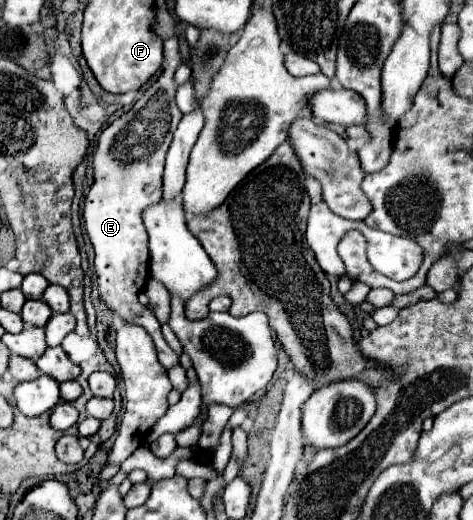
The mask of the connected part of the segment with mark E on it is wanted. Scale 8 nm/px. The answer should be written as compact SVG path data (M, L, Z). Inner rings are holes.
M178 36L164 40L164 68L158 80L144 92L144 96L114 120L98 138L98 148L94 152L94 184L86 196L84 222L94 246L94 270L100 290L100 298L106 306L116 312L122 320L146 328L152 336L160 364L170 370L178 364L178 354L162 338L160 324L156 316L138 302L138 294L148 282L148 234L142 222L142 212L162 200L162 172L172 134L182 118L176 108L176 84L174 72L182 64L178 50Z

